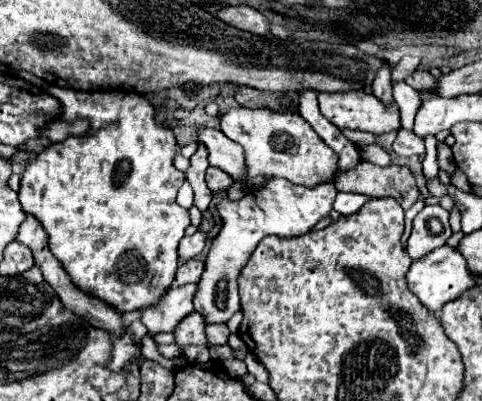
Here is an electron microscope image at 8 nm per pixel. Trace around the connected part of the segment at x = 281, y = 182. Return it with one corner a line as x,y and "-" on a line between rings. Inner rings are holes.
269,178
263,188
249,190
239,200
223,198
217,204
217,212
223,220
219,234
211,240
209,254
205,258
205,272
197,284
195,292
195,310
203,314
207,324
227,322
239,310
239,292
237,280
241,268
247,264
249,256
265,236
297,238
307,234
321,218
329,216
333,210
337,190
333,182
317,184
313,188
295,186
285,178

